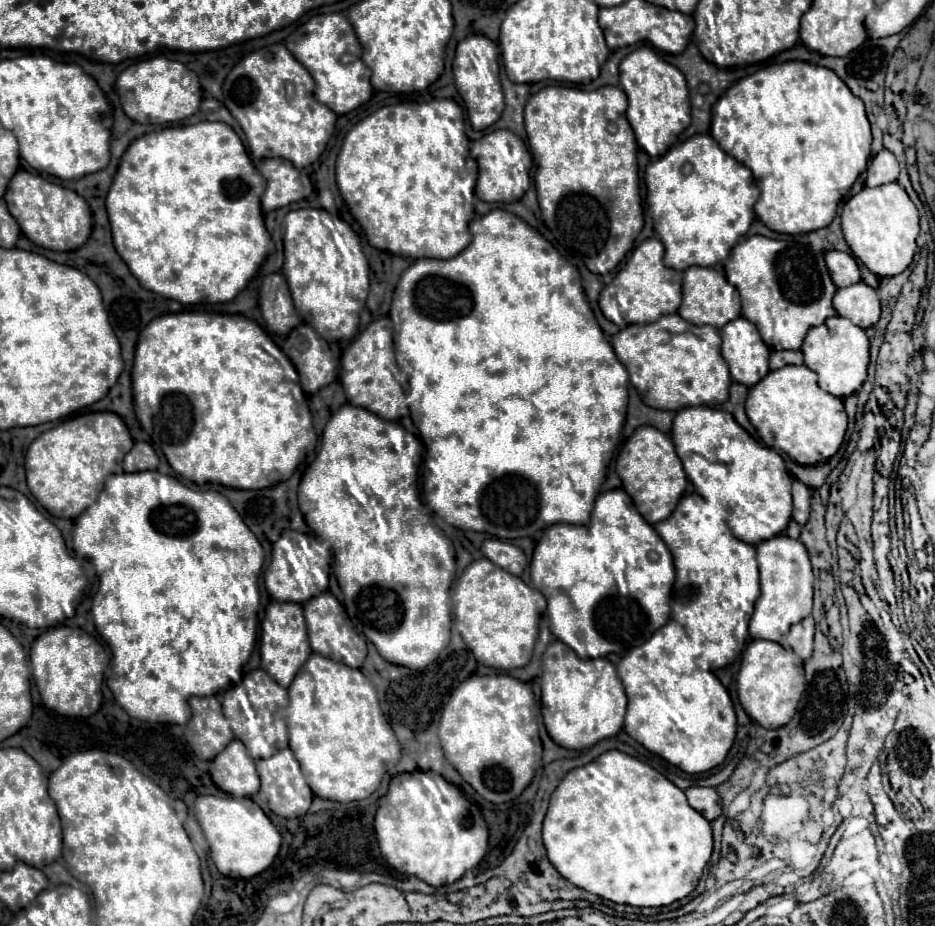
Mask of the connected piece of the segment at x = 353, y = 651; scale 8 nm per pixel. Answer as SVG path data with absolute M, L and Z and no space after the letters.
M323 592L317 598L311 598L305 606L305 620L307 620L307 632L309 632L309 644L311 650L327 656L335 662L343 662L351 668L361 668L365 656L367 656L367 642L365 638L361 638L347 622L345 622L345 614L341 604L337 602L337 598L331 592Z

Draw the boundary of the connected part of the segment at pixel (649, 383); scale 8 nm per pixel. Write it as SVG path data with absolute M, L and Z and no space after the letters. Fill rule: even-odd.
M671 314L671 316L661 316L657 322L645 326L629 324L611 338L611 344L617 358L627 366L631 384L637 388L641 400L651 408L681 410L687 406L719 406L729 398L731 376L727 362L721 358L719 352L719 332L713 326L687 324L677 314ZM677 332L685 332L685 336L675 338Z

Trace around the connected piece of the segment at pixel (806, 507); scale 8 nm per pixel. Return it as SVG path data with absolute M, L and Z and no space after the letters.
M795 480L793 482L793 520L803 526L809 520L811 512L811 492L809 486Z

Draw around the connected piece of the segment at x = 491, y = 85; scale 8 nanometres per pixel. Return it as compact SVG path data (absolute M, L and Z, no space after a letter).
M475 34L457 44L453 58L453 76L455 86L465 100L469 122L475 130L485 130L495 124L505 108L503 104L503 90L499 80L499 50L495 42L487 36Z

